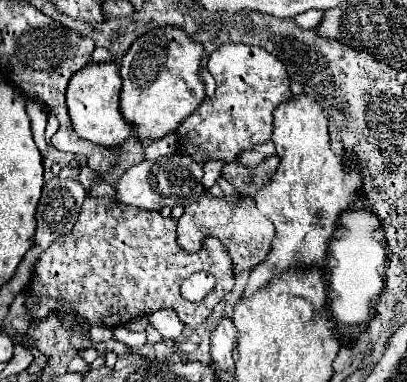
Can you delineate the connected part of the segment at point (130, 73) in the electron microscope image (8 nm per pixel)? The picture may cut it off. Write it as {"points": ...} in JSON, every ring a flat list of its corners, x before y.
{"points":[[157,27,133,41,121,61,121,113,135,125,139,141,159,139,173,133,205,99,205,81,201,77,203,51,199,41,189,39,181,27]]}

